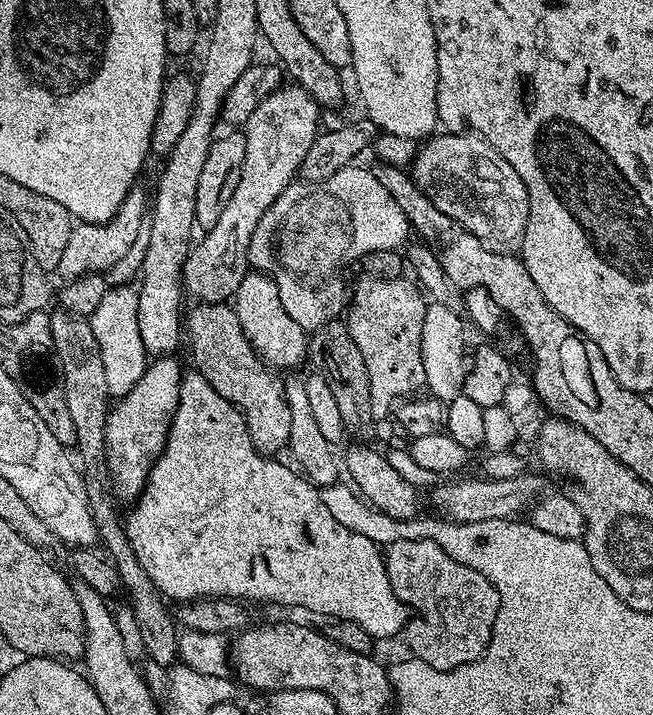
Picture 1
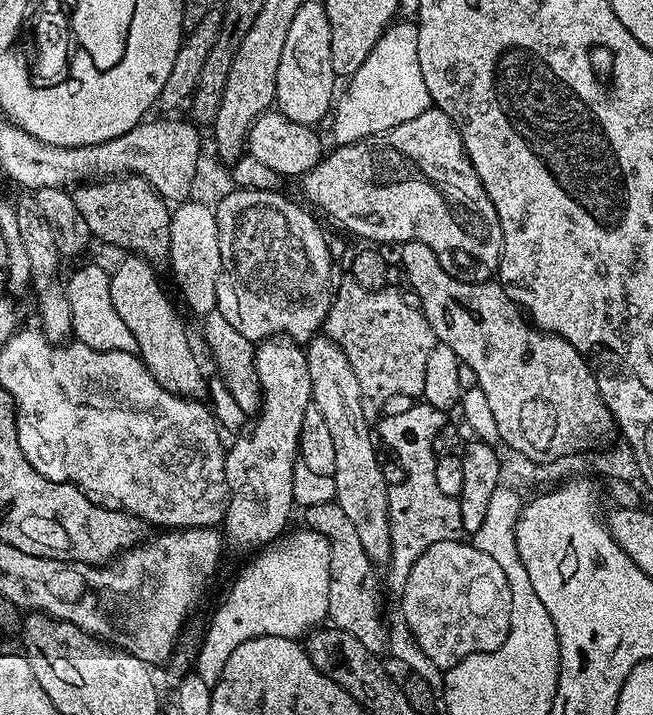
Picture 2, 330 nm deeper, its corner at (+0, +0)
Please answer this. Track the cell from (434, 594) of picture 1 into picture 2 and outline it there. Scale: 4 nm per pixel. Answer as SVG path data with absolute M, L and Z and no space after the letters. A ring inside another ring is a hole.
M463 539L434 542L418 562L403 577L404 584L404 620L407 631L416 639L416 644L441 670L452 668L462 658L473 656L475 652L493 652L506 642L510 630L510 586L502 566L482 554L475 543L464 544Z

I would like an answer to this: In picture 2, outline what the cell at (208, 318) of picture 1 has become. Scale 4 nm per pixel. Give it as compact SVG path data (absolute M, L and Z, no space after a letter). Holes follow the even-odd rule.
M125 174L107 180L93 180L79 185L71 195L97 241L100 239L104 244L125 248L125 253L141 256L154 266L160 266L160 263L164 264L169 259L172 218L170 204L152 189L146 178Z

